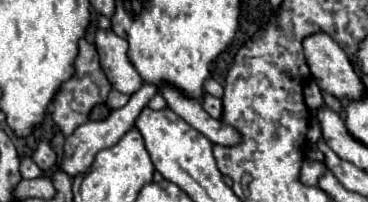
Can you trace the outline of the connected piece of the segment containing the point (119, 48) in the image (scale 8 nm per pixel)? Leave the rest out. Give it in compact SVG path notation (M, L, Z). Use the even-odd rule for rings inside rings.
M98 29L94 35L96 49L100 55L102 69L110 81L110 85L126 95L136 93L142 87L142 77L130 63L126 51L128 51L128 41L118 37L110 29Z

